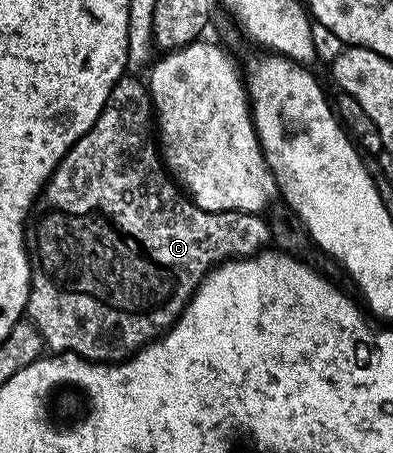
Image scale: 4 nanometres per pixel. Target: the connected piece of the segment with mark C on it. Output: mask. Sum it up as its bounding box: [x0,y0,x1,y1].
[25,74,269,362]

